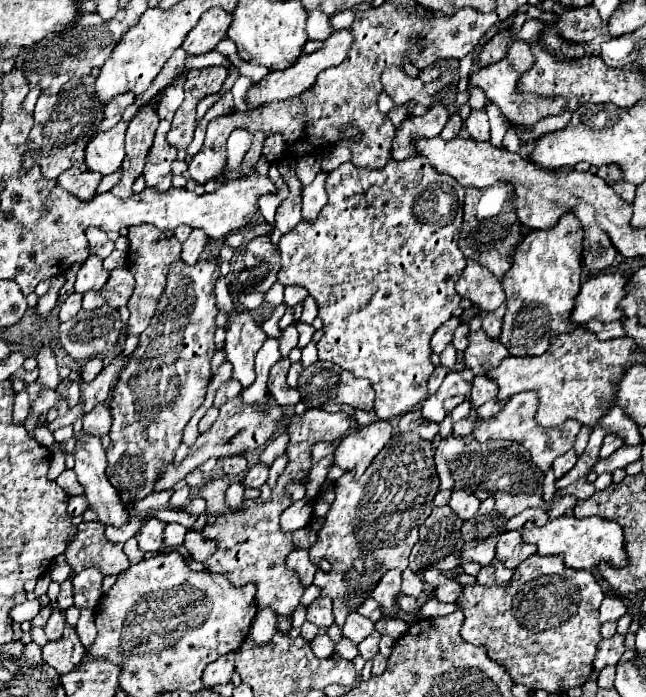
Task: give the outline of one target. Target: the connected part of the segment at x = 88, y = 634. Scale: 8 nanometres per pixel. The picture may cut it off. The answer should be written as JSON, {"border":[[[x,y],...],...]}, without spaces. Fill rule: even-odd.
{"border":[[[89,609],[80,610],[80,618],[75,626],[81,643],[87,648],[97,636],[95,627],[95,612]]]}

